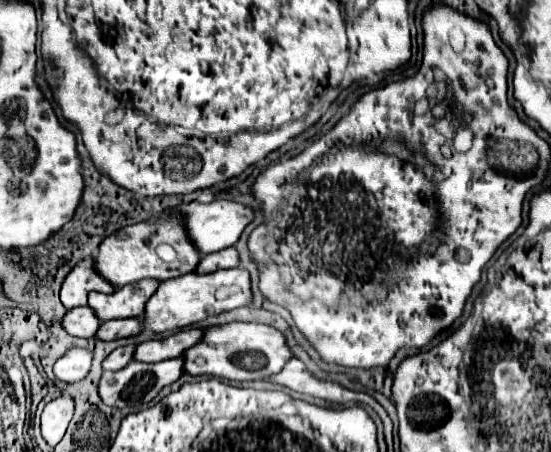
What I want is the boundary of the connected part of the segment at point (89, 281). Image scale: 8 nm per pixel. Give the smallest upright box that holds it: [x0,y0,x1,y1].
[61,258,115,308]

